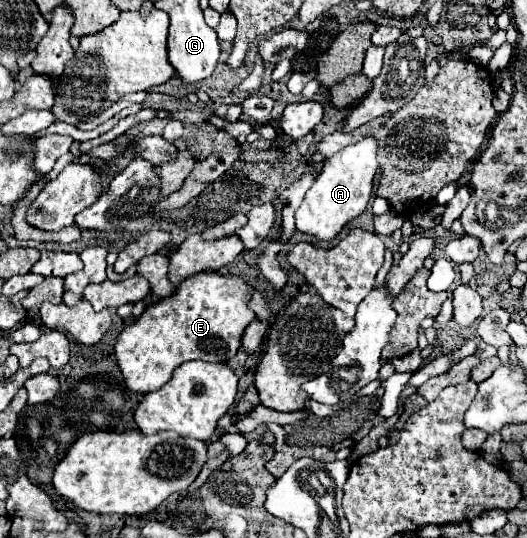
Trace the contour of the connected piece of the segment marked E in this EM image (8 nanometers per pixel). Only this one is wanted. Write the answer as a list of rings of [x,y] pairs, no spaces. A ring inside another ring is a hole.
[[[201,272],[185,278],[175,294],[147,306],[145,312],[119,334],[115,344],[117,364],[127,388],[149,394],[159,390],[171,378],[173,368],[187,360],[231,360],[241,348],[245,328],[255,320],[255,312],[247,306],[249,298],[250,287],[242,277]]]

